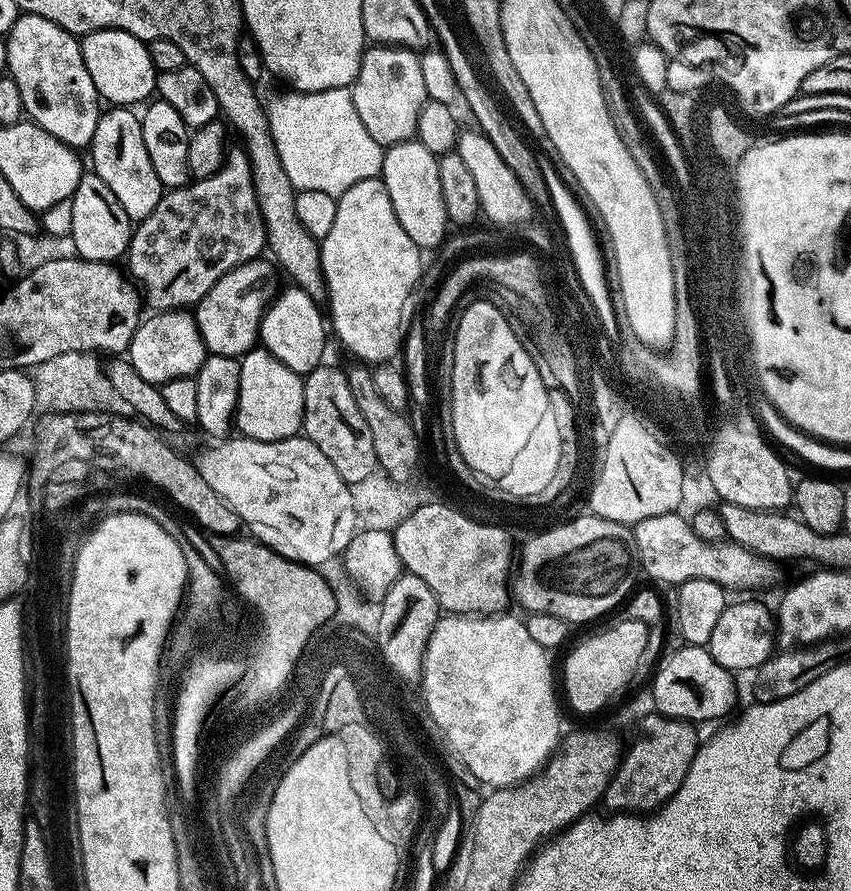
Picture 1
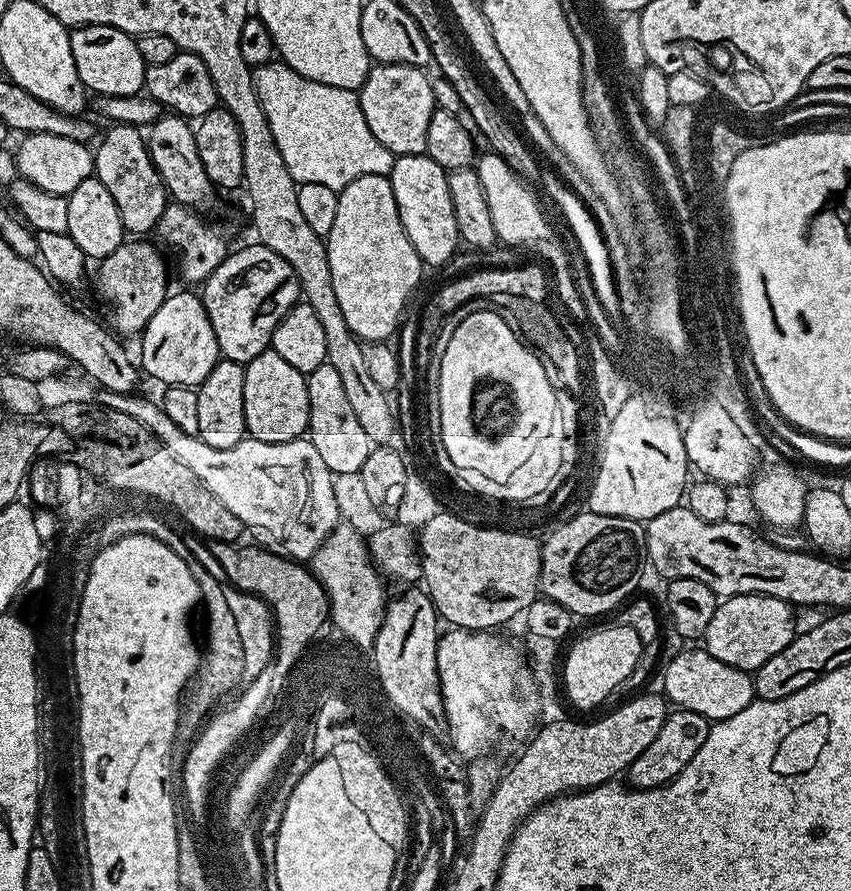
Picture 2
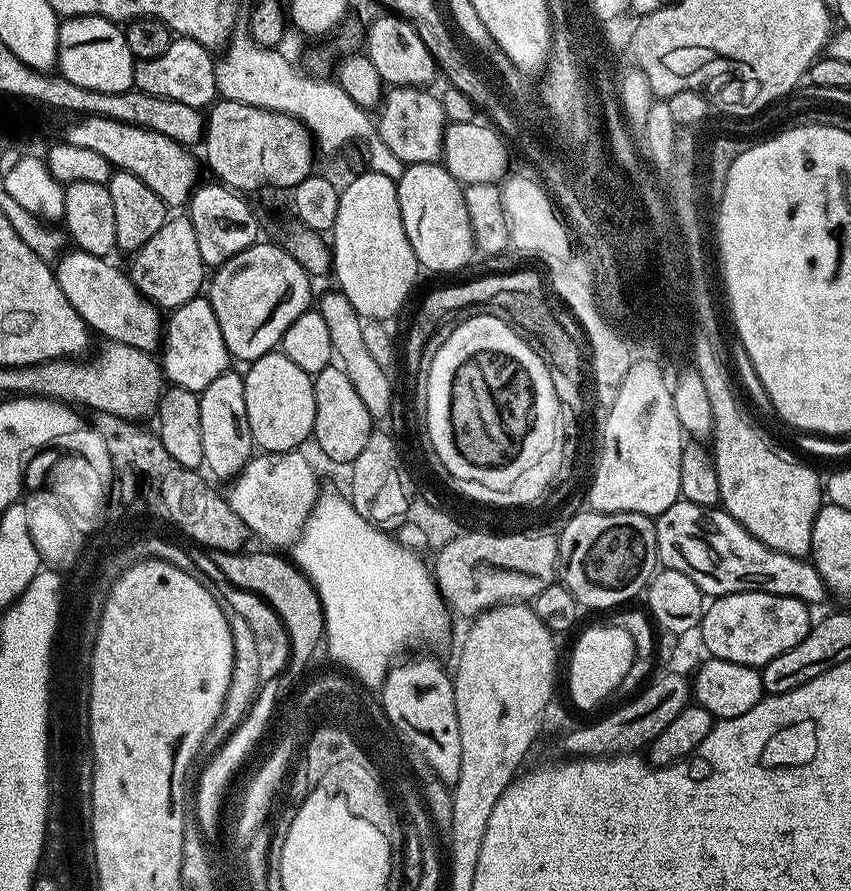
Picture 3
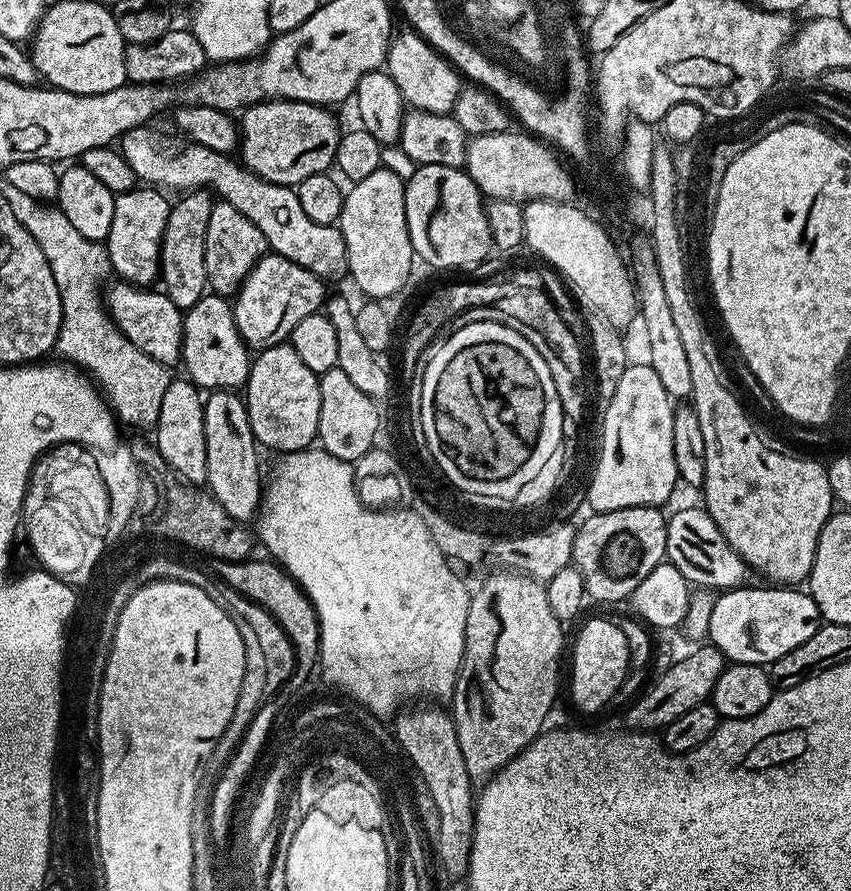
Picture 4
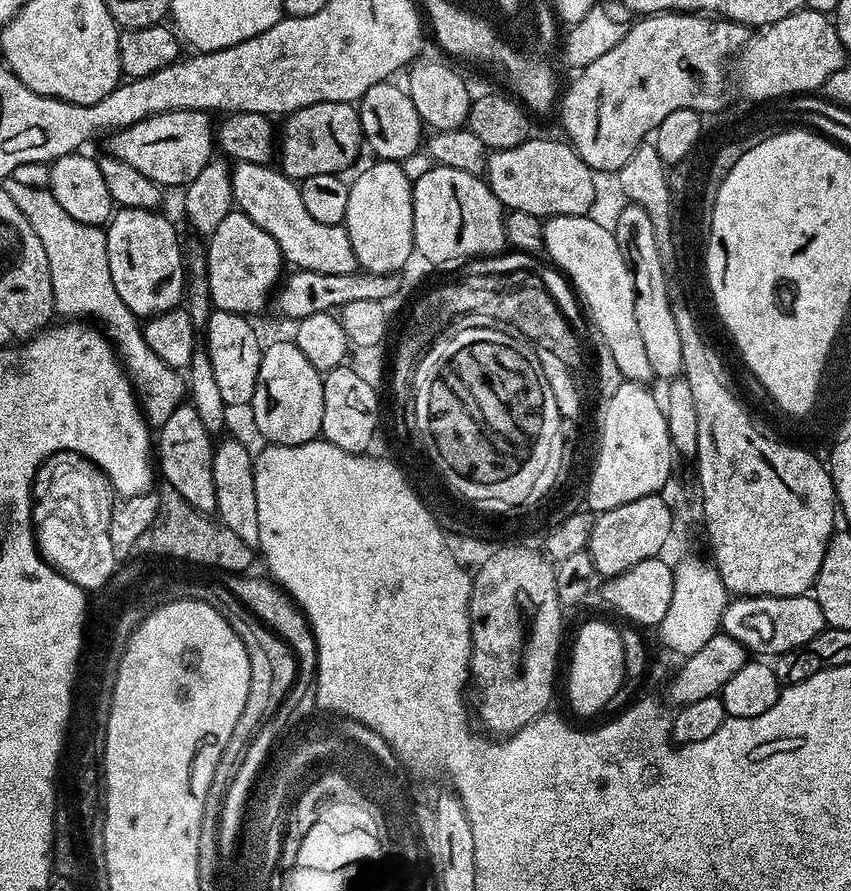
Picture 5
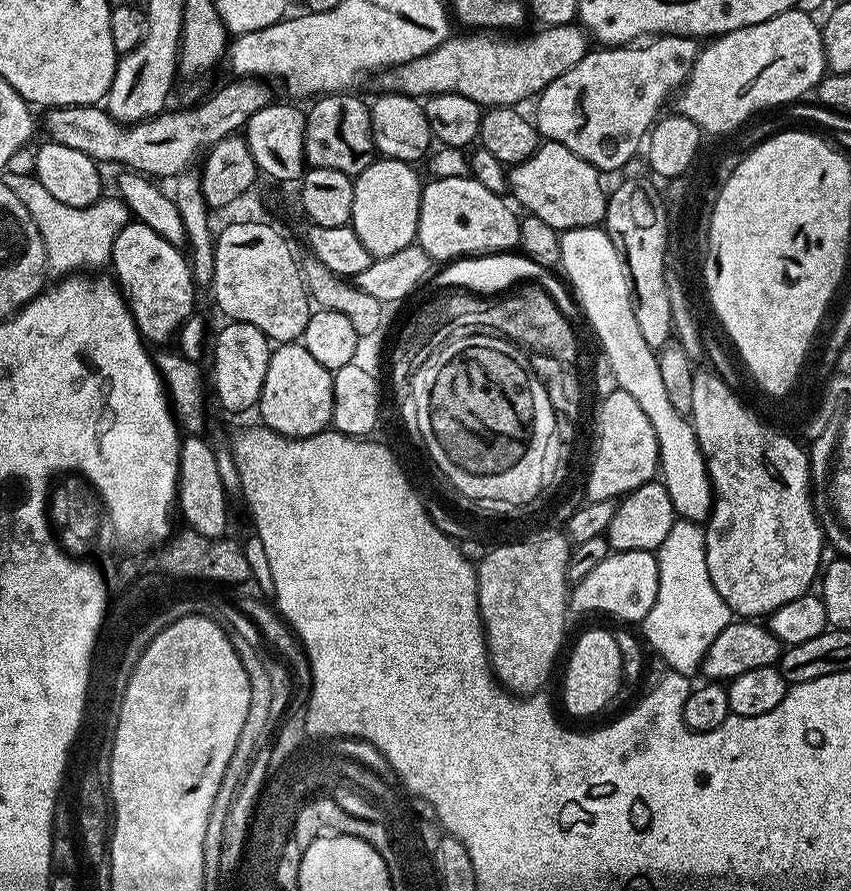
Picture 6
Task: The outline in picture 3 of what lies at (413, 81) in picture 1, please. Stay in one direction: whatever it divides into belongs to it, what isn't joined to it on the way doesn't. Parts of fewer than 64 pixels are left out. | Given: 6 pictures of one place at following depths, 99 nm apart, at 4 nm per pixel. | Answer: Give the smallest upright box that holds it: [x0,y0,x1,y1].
[374,86,444,164]

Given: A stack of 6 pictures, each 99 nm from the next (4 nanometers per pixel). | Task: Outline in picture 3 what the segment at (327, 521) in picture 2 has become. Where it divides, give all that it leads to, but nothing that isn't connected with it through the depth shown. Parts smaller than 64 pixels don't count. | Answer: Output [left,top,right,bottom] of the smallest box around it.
[226,451,320,548]

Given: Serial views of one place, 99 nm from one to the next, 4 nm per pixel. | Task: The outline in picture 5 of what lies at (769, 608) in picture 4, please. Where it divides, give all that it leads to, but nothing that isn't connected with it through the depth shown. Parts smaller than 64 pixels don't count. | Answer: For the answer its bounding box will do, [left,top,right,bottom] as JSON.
[720,595,824,658]

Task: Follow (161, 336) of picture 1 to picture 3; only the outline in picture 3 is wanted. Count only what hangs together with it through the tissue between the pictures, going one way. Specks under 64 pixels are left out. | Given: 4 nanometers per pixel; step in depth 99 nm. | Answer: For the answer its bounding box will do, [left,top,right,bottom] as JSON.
[162,294,230,393]

